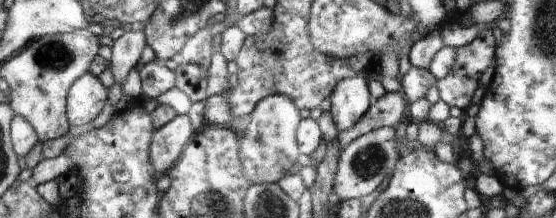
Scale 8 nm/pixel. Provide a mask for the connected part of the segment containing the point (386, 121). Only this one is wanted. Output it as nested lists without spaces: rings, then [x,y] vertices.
[[[401,91],[386,92],[379,100],[371,103],[367,112],[357,120],[351,130],[338,132],[339,148],[343,150],[347,143],[351,144],[353,140],[357,140],[368,132],[383,127],[394,128],[393,126],[397,126],[399,122],[401,123],[408,118],[408,108],[409,103]]]

